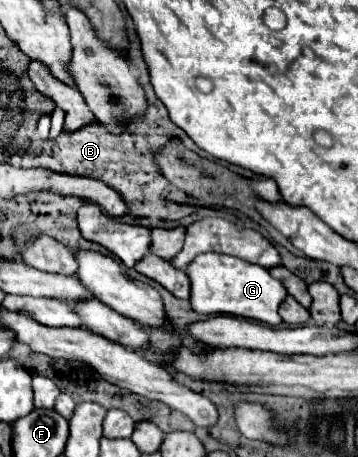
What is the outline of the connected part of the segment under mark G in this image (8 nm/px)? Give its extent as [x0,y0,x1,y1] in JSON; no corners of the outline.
[186,252,286,328]

